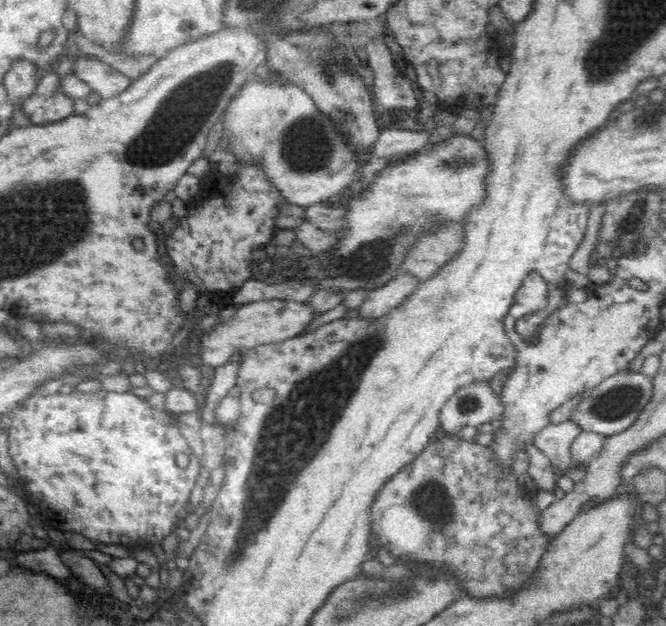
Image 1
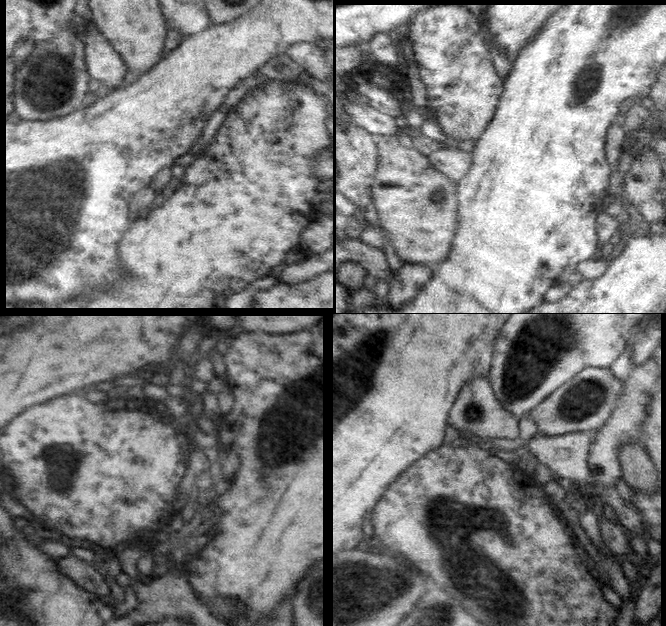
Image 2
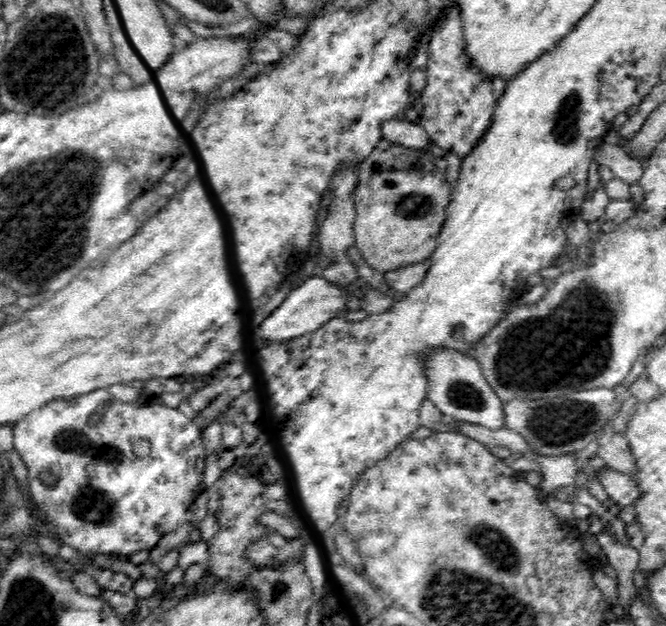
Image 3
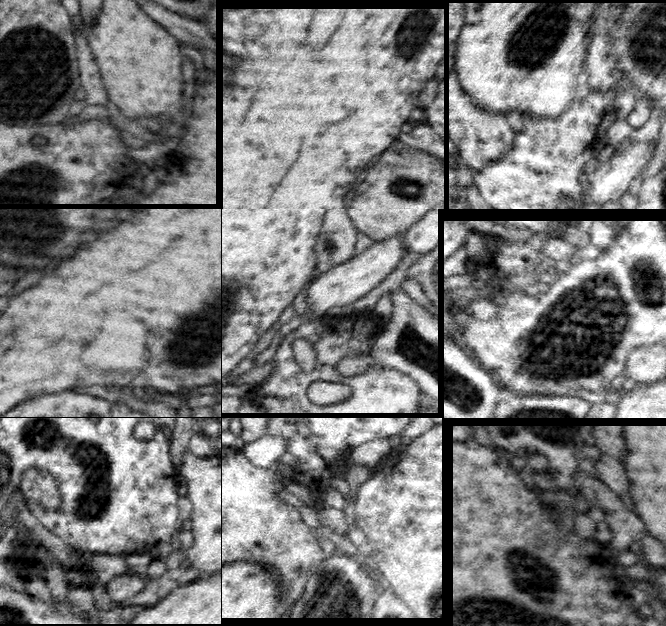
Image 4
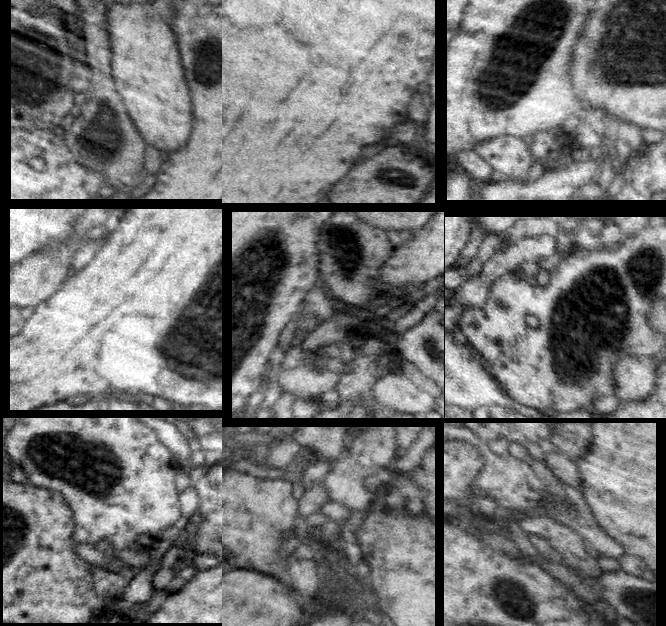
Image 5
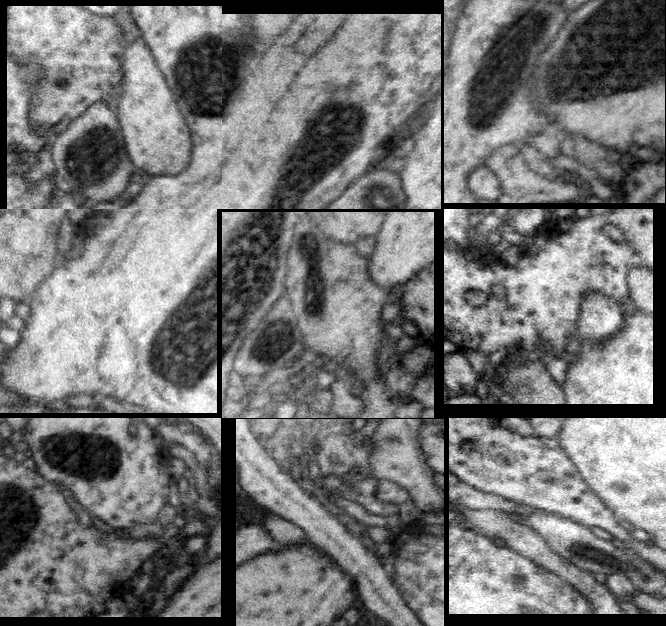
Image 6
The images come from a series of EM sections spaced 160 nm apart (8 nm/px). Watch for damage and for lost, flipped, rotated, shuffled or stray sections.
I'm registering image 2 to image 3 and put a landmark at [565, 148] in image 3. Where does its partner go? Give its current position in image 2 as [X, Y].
[577, 145]

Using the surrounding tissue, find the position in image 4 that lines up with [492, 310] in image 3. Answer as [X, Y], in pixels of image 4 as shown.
[493, 314]

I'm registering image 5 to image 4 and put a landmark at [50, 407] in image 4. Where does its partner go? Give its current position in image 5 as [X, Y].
[60, 422]

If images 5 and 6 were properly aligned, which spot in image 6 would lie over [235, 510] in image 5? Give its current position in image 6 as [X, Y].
[255, 505]

